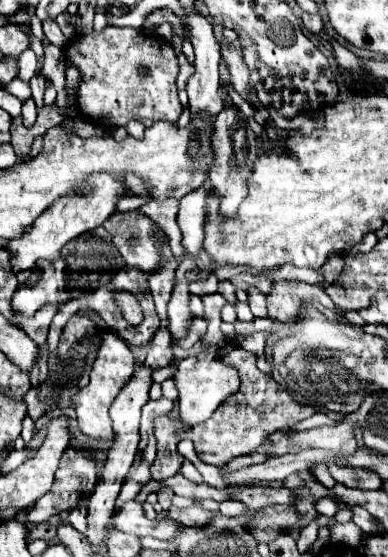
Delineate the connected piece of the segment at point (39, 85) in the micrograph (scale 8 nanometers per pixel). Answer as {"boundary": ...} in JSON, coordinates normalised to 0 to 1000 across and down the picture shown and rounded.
{"boundary":[[[90,135],[80,145],[75,145],[75,153],[80,153],[80,167],[85,167],[85,181],[95,185],[95,196],[106,196],[111,192],[111,163],[116,163],[116,138],[106,138],[106,135]]]}

